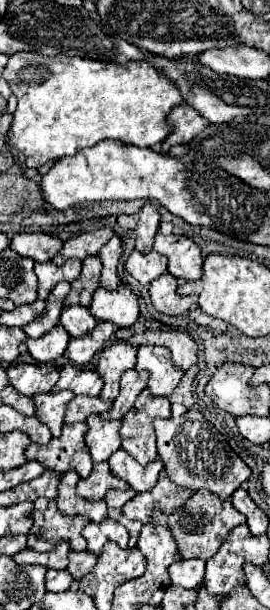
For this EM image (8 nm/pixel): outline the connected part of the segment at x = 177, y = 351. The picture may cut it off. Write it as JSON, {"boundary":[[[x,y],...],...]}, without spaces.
{"boundary":[[[146,331],[146,333],[130,337],[128,343],[168,347],[172,361],[174,361],[174,367],[180,371],[188,371],[188,367],[198,361],[196,359],[198,345],[194,343],[194,339],[188,333],[182,333],[182,331],[156,331],[156,333]]]}

